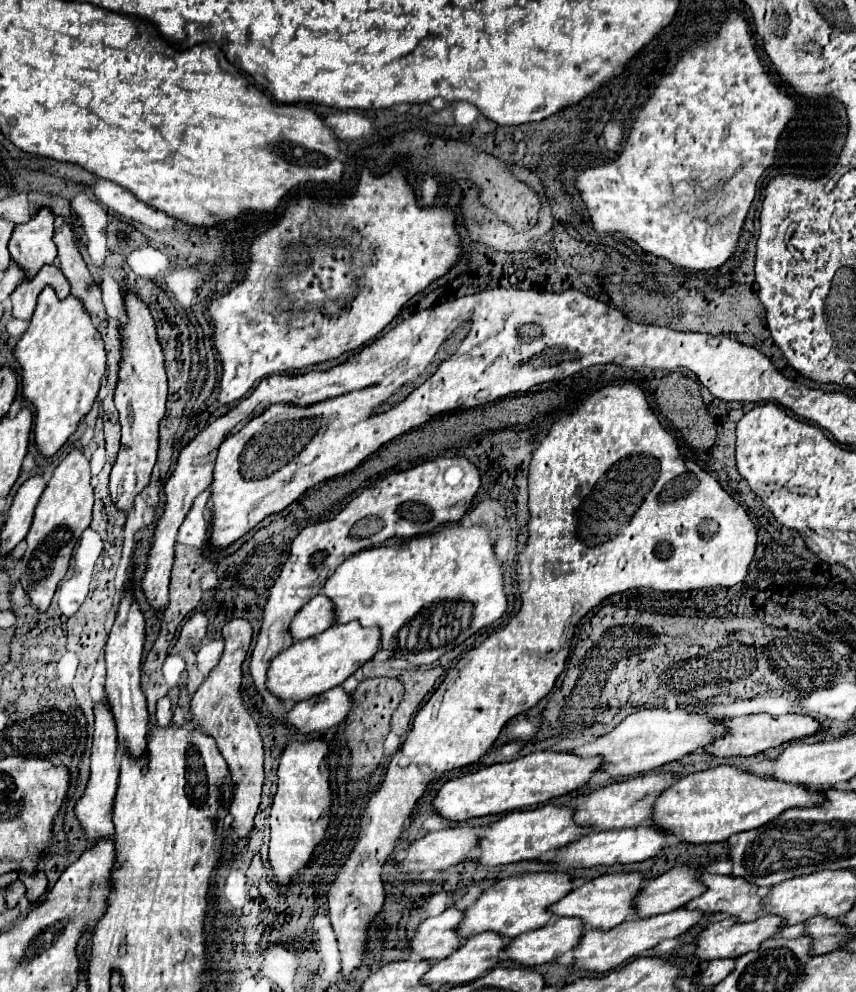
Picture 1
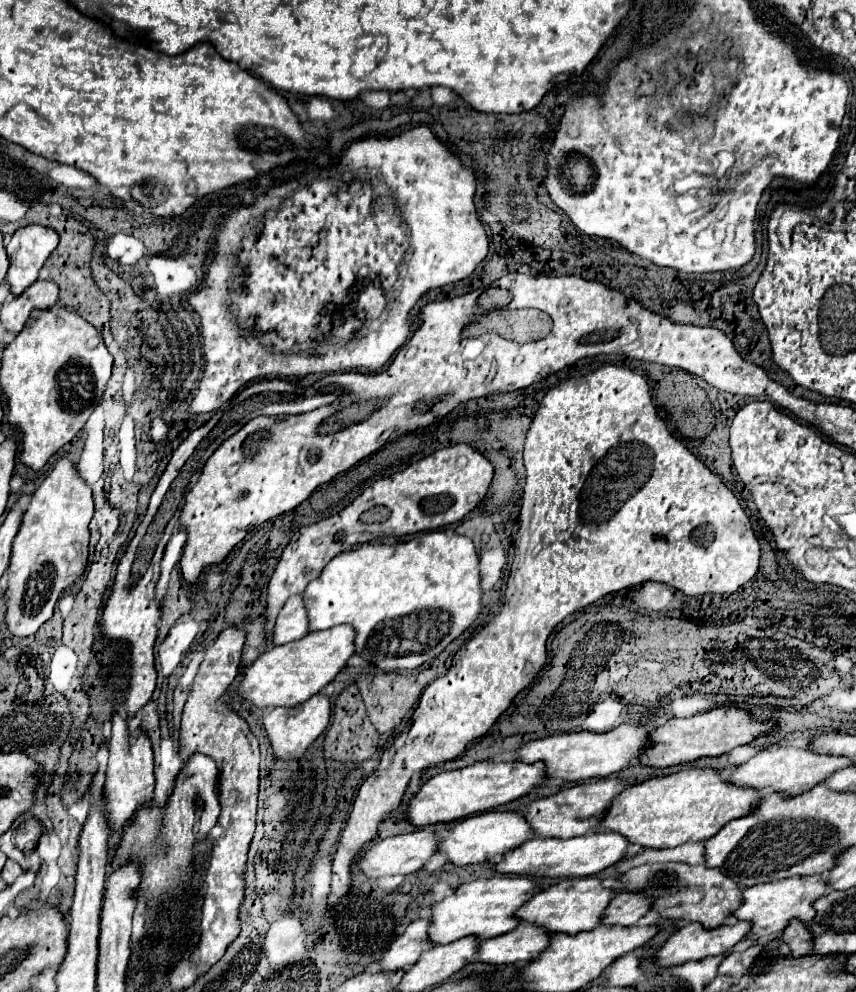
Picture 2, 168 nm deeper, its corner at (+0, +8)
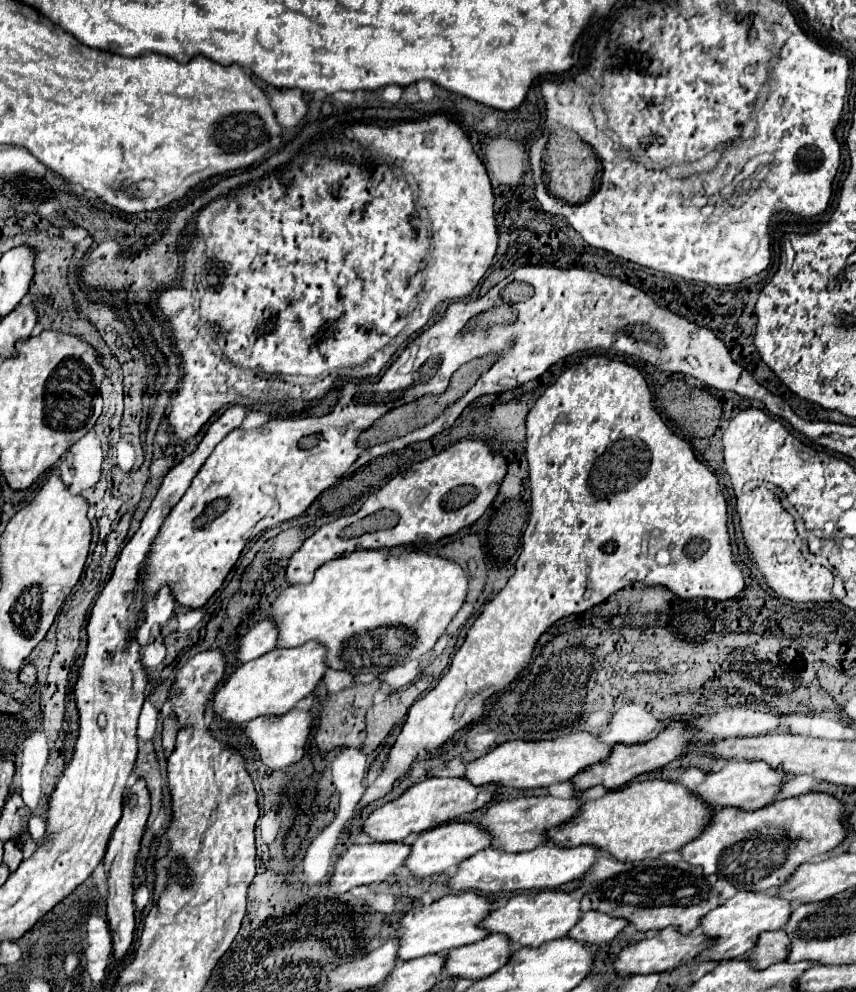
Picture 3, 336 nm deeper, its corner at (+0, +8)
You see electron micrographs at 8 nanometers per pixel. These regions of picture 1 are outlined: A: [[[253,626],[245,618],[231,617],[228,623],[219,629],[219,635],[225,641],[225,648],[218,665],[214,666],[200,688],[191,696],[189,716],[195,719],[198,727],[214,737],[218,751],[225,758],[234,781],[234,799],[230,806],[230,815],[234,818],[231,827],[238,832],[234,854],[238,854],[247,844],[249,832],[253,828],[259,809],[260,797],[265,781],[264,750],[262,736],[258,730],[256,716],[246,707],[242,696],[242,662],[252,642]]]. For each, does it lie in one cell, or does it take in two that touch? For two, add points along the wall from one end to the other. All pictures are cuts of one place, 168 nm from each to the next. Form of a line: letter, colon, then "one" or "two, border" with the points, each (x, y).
A: one

